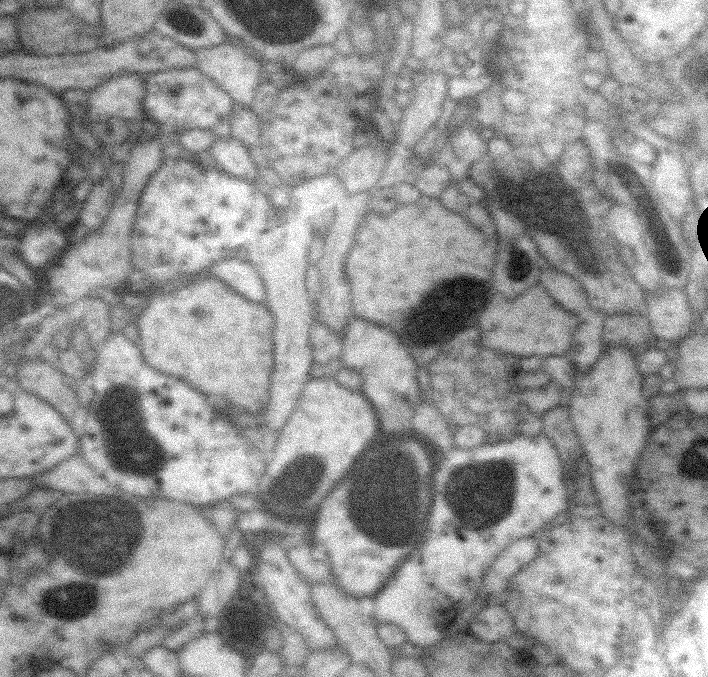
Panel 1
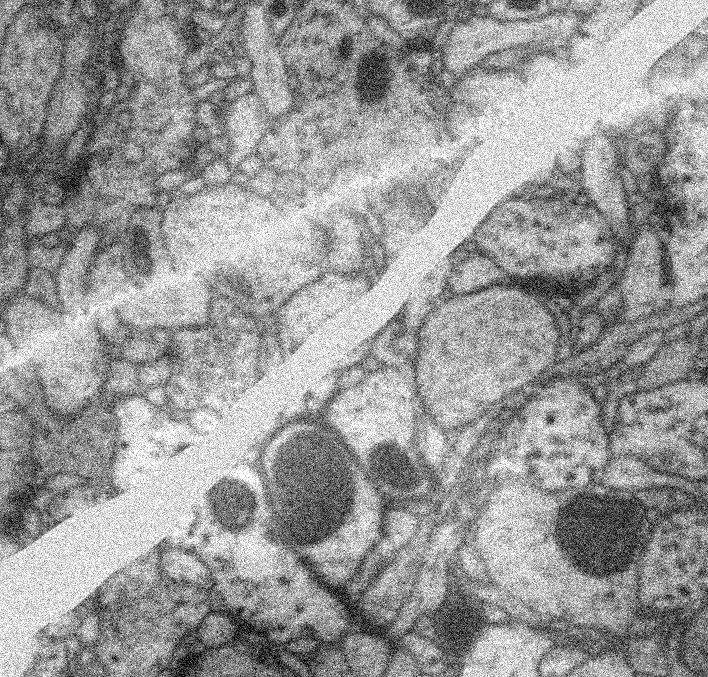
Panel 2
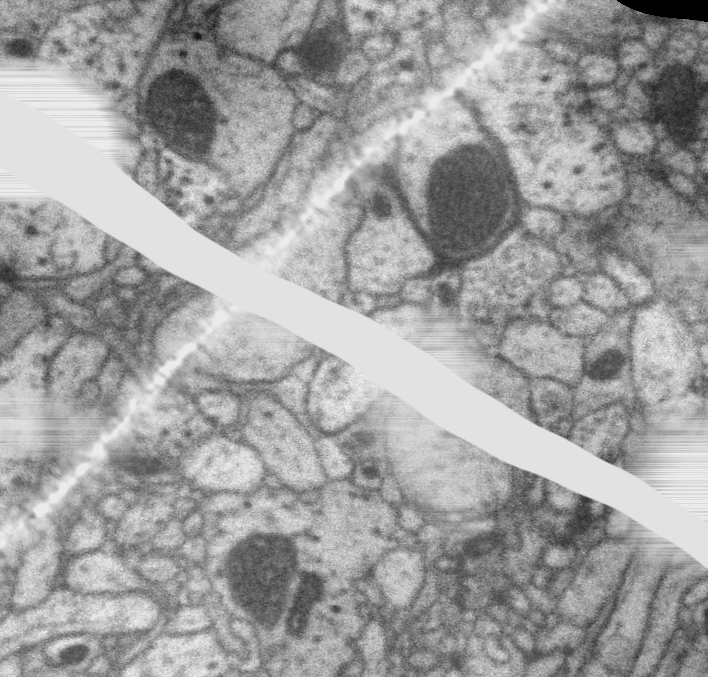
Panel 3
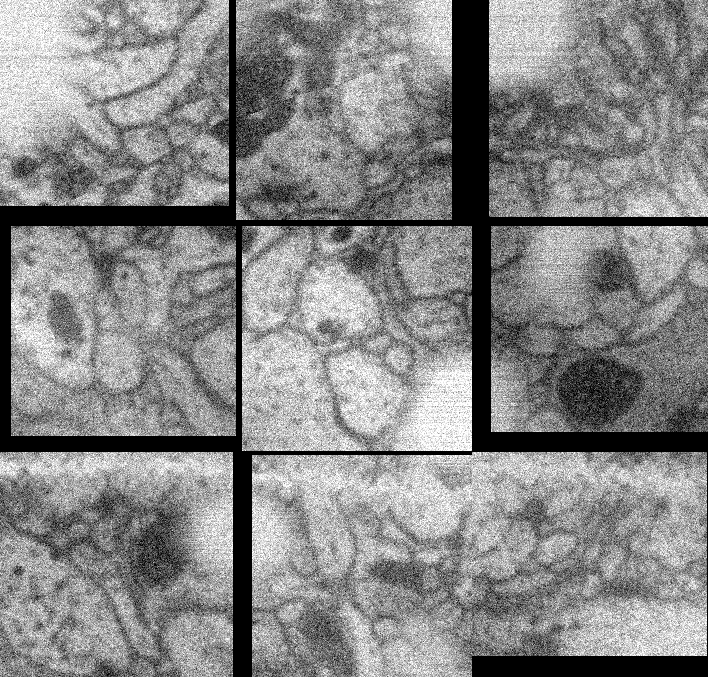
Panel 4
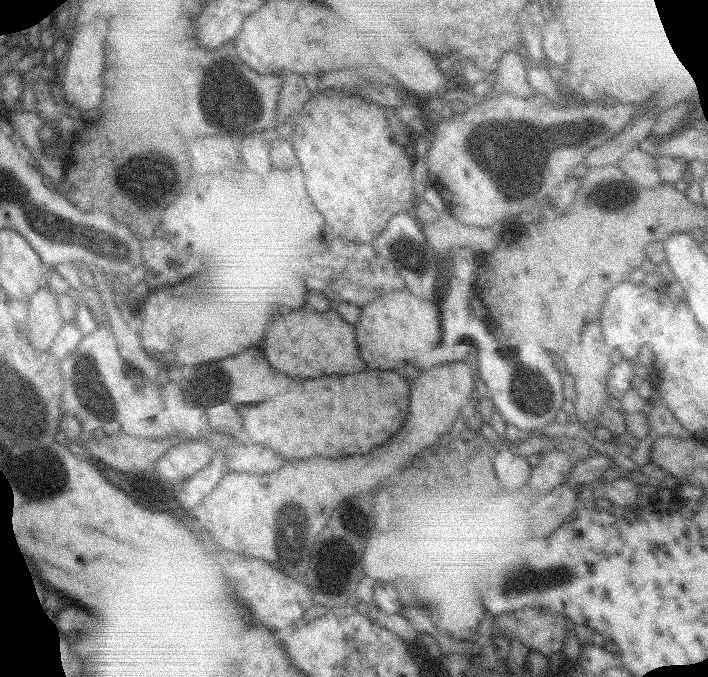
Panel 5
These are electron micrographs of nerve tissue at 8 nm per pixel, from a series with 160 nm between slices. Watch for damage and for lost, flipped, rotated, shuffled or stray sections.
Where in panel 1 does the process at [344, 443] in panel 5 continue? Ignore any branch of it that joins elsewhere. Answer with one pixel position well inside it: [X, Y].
[208, 333]

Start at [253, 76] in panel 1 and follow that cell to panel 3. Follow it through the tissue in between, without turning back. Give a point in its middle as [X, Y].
[65, 612]

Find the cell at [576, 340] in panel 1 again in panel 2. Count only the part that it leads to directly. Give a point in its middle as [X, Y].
[70, 281]

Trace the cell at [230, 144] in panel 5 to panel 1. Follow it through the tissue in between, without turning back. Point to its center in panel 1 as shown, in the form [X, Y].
[555, 425]

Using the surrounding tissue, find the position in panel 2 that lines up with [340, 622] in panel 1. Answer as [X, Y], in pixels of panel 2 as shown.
[366, 623]

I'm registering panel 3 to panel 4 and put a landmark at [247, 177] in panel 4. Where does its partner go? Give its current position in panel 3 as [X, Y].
[281, 512]

